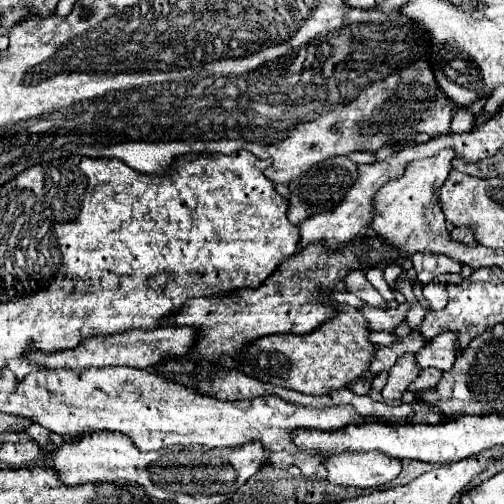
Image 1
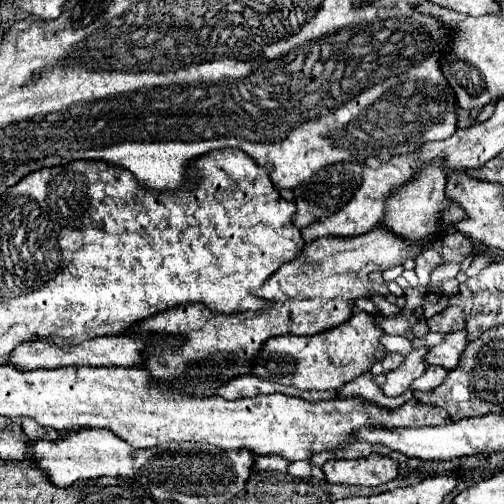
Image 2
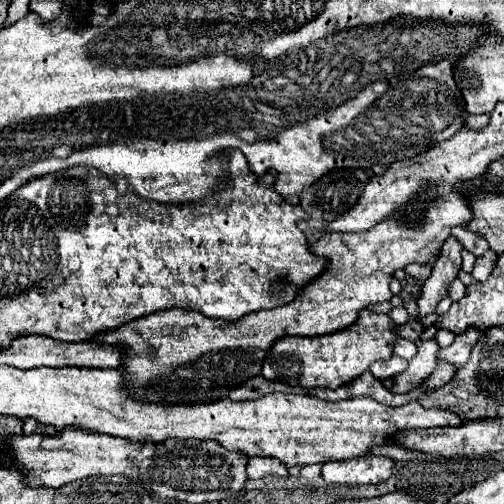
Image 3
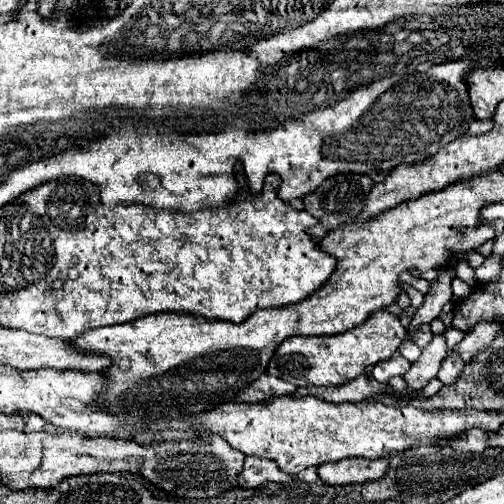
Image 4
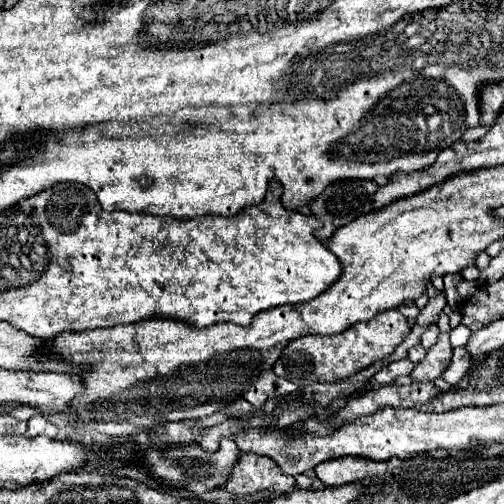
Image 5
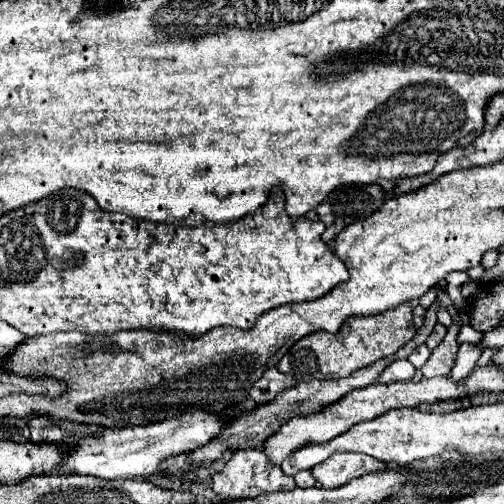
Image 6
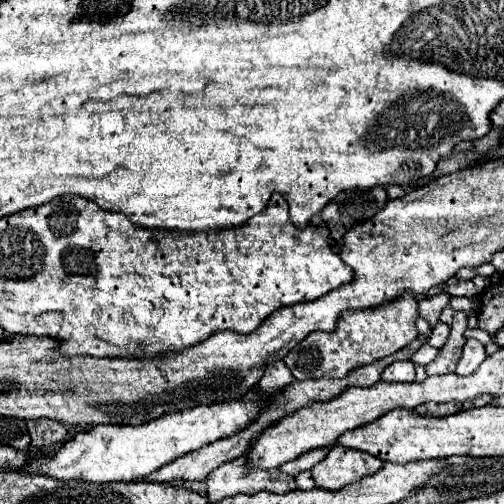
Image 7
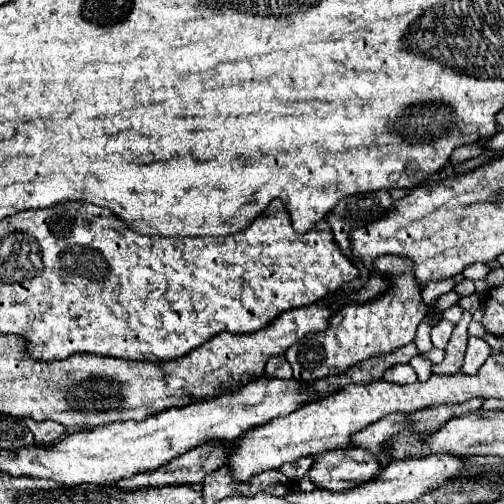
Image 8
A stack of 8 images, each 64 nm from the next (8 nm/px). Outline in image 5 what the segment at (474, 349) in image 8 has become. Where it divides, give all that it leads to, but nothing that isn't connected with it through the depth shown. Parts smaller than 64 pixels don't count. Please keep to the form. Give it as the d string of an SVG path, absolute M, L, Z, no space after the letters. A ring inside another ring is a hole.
M454 348L452 360L450 360L448 368L444 370L444 376L442 376L442 378L444 378L450 386L456 386L456 384L464 378L464 374L468 372L470 364L472 364L472 358L470 358L470 354L466 352L466 348Z

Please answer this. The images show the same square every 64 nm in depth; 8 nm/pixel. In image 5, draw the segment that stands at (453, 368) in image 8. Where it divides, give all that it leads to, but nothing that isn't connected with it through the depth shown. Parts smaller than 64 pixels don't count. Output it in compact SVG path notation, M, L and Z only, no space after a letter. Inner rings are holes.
M440 334L438 342L432 348L428 348L424 360L414 366L410 376L412 382L430 382L442 376L450 358L452 358L452 346L448 340L448 334Z

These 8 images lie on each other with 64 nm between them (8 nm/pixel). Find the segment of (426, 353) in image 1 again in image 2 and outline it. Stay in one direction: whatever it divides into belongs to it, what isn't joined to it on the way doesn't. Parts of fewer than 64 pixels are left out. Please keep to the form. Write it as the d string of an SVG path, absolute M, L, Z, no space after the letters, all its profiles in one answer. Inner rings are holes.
M464 330L446 334L442 344L432 346L428 350L428 364L442 366L446 370L454 370L458 366L458 362L460 362L460 354L464 352L466 344L468 342L466 342L466 332Z

